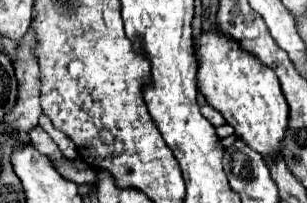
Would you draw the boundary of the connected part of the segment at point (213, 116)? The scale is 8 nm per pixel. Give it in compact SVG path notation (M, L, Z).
M205 104L205 106L201 108L201 114L203 114L213 126L221 126L221 124L225 124L225 118L221 116L221 112L217 112L217 110L211 108L209 104Z

